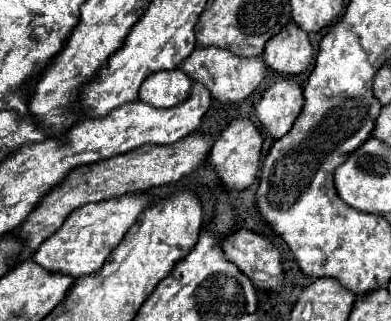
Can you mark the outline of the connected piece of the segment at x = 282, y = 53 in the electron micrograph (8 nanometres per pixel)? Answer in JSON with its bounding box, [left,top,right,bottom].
[264,23,314,75]

